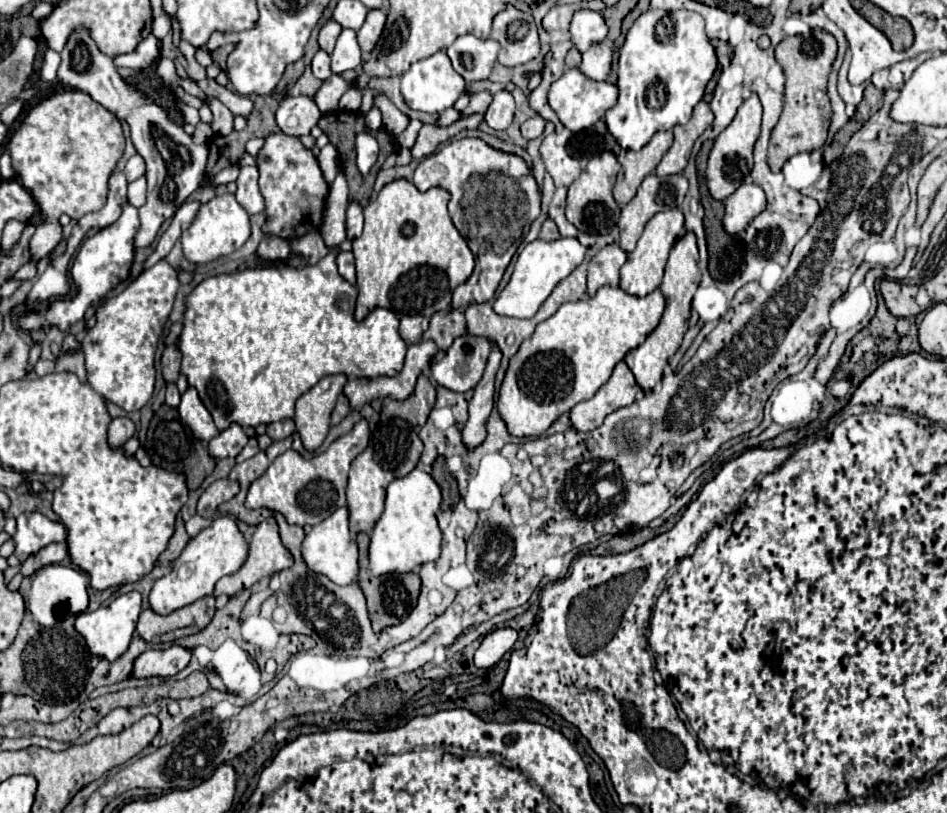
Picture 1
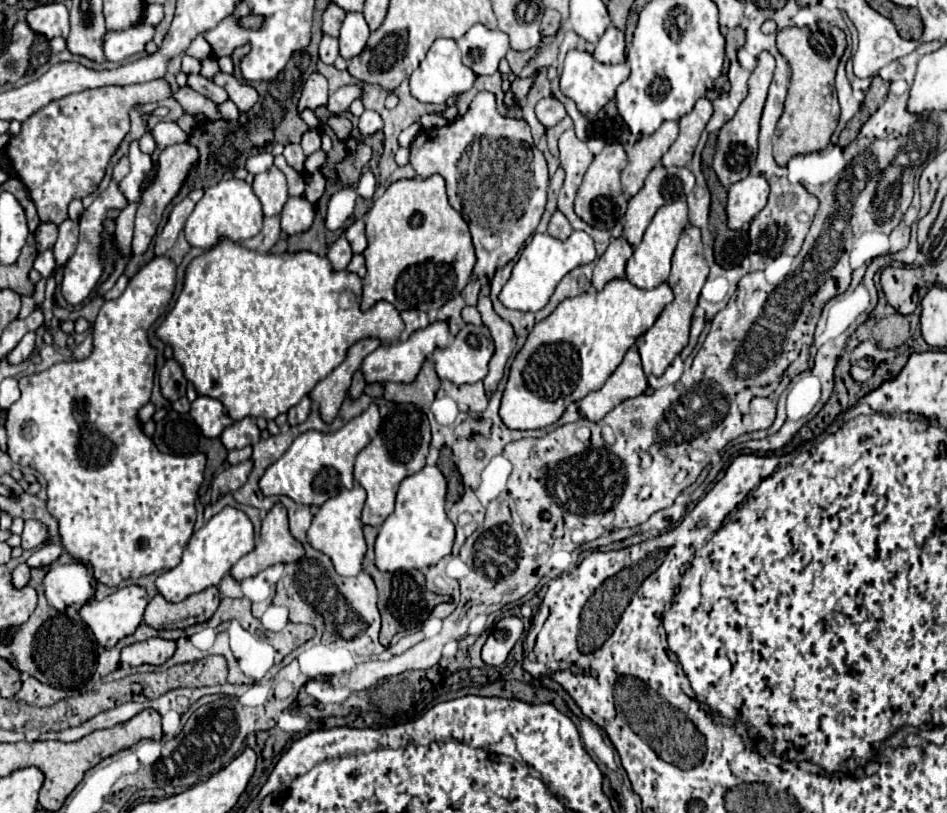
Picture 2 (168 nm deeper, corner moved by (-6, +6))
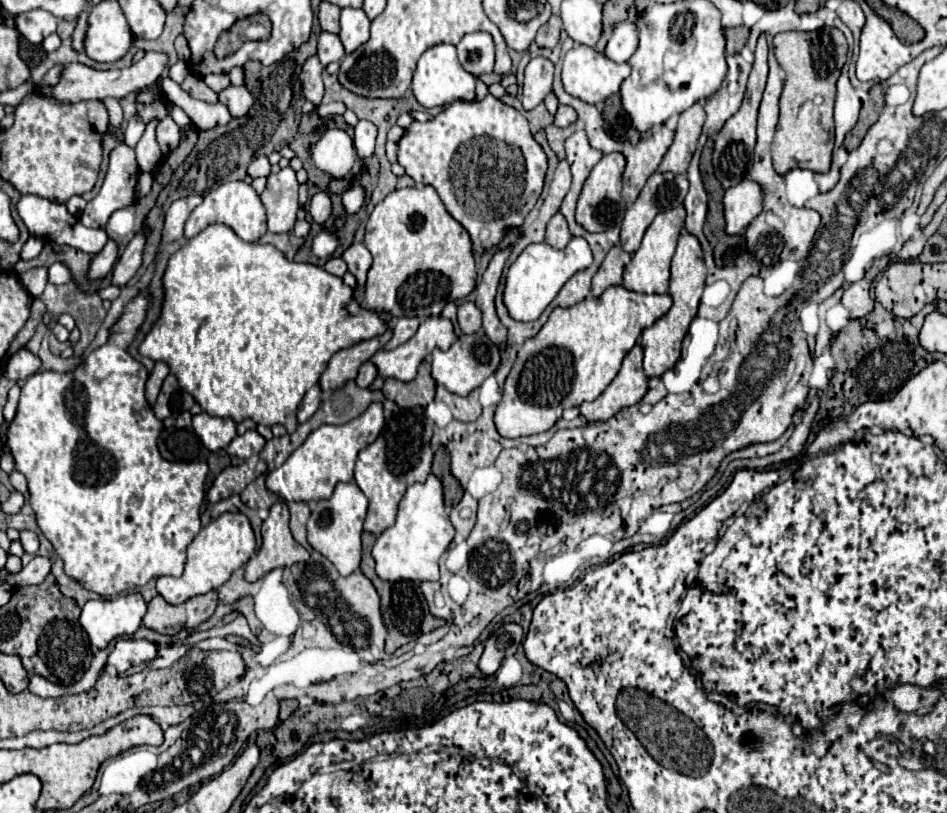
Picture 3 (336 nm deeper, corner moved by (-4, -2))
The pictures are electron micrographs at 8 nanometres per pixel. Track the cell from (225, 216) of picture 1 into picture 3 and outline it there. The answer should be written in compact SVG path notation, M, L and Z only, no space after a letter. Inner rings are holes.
M229 182L221 184L217 190L211 190L205 200L191 212L189 220L185 222L185 238L195 238L199 232L203 232L211 224L225 224L229 226L241 240L245 242L257 242L267 232L267 218L265 208L259 200L259 194L253 190L251 184L245 182Z

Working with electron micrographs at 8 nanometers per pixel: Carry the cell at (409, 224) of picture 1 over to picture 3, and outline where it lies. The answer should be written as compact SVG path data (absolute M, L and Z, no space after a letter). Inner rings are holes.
M413 186L393 190L381 200L369 216L365 226L365 246L373 256L373 264L367 272L367 282L360 305L379 314L391 314L425 320L439 316L447 302L463 300L475 288L475 260L471 252L471 240L467 230L445 210L439 194L431 186Z

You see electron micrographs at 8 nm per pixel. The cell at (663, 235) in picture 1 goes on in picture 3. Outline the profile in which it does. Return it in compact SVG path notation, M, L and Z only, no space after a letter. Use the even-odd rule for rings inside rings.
M673 208L669 212L661 212L661 214L655 216L653 224L647 228L647 232L643 236L643 242L641 242L639 250L633 254L631 262L625 266L623 286L627 290L643 292L643 294L665 294L667 292L670 282L671 258L675 254L677 238L681 234L681 228L683 228L685 218L685 208Z

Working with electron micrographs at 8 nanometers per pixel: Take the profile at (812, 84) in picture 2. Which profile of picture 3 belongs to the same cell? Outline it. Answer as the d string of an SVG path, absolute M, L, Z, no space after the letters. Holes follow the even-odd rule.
M829 28L827 32L819 32L817 36L809 32L781 32L773 38L773 52L781 68L787 72L785 88L779 102L781 116L771 144L775 172L785 174L793 168L827 172L831 166L835 136L835 82L847 60L847 40L837 28Z

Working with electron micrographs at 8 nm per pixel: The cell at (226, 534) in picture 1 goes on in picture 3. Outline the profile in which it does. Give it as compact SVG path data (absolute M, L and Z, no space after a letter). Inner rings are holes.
M225 512L217 520L211 520L205 528L201 528L201 532L189 544L183 576L157 578L157 592L169 604L183 604L193 596L207 594L209 590L217 590L221 584L229 580L231 572L241 568L251 558L253 552L255 552L255 534L247 516Z

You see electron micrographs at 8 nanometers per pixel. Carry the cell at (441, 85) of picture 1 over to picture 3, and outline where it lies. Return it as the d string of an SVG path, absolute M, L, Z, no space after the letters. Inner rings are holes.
M437 44L429 50L423 52L423 56L417 62L417 70L413 74L413 82L411 82L411 90L415 100L423 106L423 108L435 108L435 106L447 106L453 100L459 98L475 98L475 76L469 76L469 72L465 72L457 60L457 52L455 46L451 44Z

